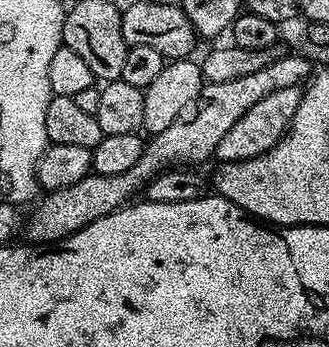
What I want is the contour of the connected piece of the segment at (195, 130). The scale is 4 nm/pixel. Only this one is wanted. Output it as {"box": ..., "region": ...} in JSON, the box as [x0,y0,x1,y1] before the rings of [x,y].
{"box":[27,53,312,243],"region":[[[294,53],[294,55],[278,56],[267,67],[260,68],[250,75],[240,76],[239,79],[224,83],[202,84],[199,96],[179,111],[175,123],[171,123],[167,131],[159,131],[146,140],[143,155],[139,155],[139,163],[135,163],[131,171],[123,171],[119,175],[99,175],[92,172],[89,176],[79,179],[79,183],[71,183],[71,187],[46,192],[45,198],[42,196],[32,206],[33,214],[27,217],[28,240],[33,243],[62,241],[64,237],[69,237],[75,231],[87,227],[87,223],[108,213],[114,213],[116,209],[132,202],[157,174],[165,172],[170,167],[193,165],[197,163],[195,161],[203,161],[209,155],[211,157],[227,131],[259,99],[265,98],[276,89],[300,86],[312,76],[312,73],[312,63],[300,53]]]}

